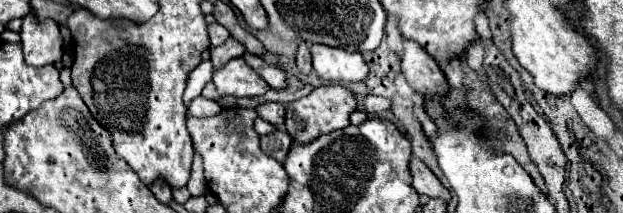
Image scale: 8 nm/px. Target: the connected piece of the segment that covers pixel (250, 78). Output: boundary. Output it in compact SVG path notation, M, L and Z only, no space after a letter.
M234 58L216 70L212 82L220 94L228 96L262 96L268 90L268 84L242 58Z

